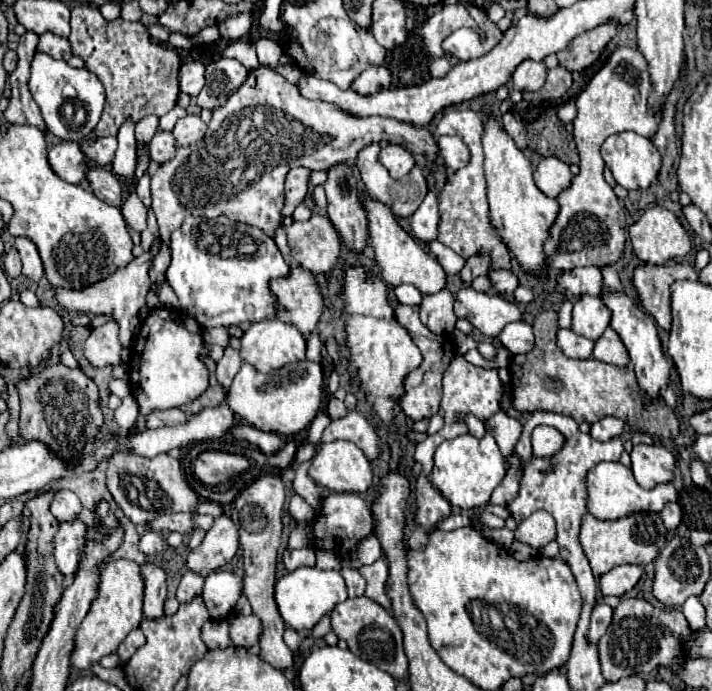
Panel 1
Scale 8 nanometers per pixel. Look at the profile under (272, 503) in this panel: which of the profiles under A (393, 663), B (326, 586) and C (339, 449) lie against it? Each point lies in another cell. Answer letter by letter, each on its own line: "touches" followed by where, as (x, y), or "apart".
A: apart
B: touches (277, 604)
C: apart

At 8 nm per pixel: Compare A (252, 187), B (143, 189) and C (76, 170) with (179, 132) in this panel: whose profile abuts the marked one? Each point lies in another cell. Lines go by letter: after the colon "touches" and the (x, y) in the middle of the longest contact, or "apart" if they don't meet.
A: touches (204, 134)
B: apart
C: apart

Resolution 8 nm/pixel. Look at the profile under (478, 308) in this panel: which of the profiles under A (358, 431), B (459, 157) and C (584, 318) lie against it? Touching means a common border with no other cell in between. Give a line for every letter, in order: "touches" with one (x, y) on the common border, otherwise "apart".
A: apart
B: apart
C: apart

